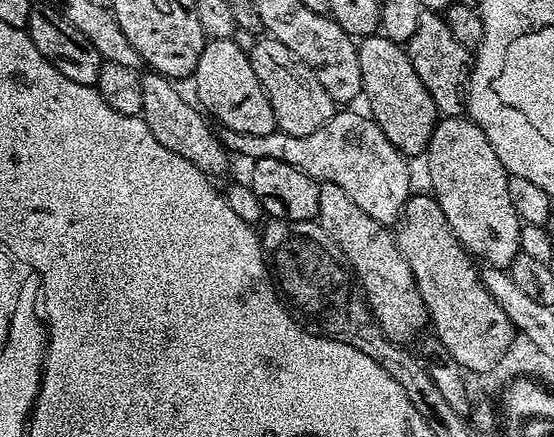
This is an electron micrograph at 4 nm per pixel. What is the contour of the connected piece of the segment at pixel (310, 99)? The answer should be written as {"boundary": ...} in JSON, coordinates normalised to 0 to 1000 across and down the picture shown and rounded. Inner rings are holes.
{"boundary":[[[468,87],[457,114],[449,121],[457,169],[464,169],[464,188],[478,206],[486,224],[486,243],[493,243],[493,270],[502,300],[531,311],[556,311],[565,297],[579,297],[587,279],[594,279],[605,265],[608,240],[579,188],[572,188],[572,169],[551,151],[522,114],[522,105],[507,105],[507,96],[487,87]]]}

